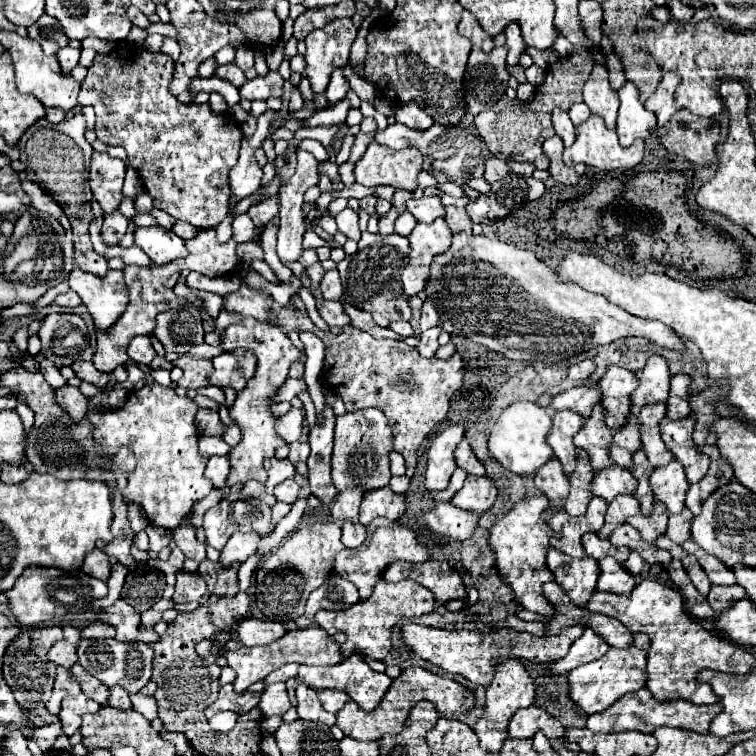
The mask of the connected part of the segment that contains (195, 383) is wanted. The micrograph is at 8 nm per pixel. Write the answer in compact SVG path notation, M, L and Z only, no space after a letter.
M182 356L172 362L174 366L182 368L182 378L178 380L178 386L184 386L188 390L198 390L208 384L208 372L212 370L210 360L198 360L192 356Z

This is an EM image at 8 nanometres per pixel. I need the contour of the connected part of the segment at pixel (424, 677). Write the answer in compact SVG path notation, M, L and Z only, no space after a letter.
M406 668L402 670L402 674L392 682L390 690L386 692L384 700L380 702L380 708L372 710L372 712L364 712L362 708L358 708L356 702L348 702L346 708L342 708L336 714L336 724L338 728L346 734L352 736L356 740L380 740L384 734L398 734L404 728L404 722L410 714L410 710L414 708L416 702L420 700L430 700L438 712L456 712L456 714L466 714L468 710L474 708L474 694L470 690L466 690L462 684L448 680L444 676L432 674L424 668Z

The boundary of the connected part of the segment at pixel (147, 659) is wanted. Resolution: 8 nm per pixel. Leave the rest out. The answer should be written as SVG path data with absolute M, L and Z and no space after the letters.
M114 638L108 640L80 640L78 644L78 662L84 670L88 670L92 676L96 676L102 684L108 688L120 686L128 694L140 692L140 688L150 680L152 676L152 646L150 644L120 644Z

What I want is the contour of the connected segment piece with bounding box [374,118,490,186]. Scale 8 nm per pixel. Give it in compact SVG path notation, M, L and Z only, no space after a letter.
M460 120L458 124L434 124L428 130L412 130L404 124L392 124L386 130L376 130L374 140L392 150L402 148L418 148L424 156L424 170L436 178L436 182L456 182L464 186L472 178L480 178L484 174L484 164L490 158L490 150L486 142L476 132L474 122Z

